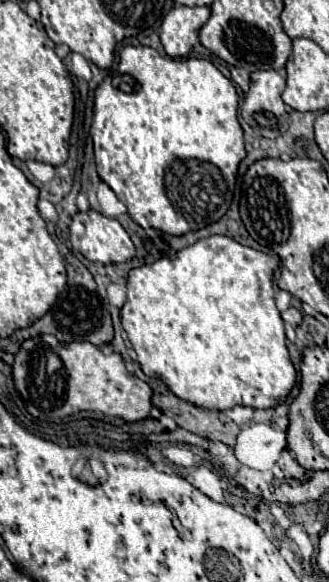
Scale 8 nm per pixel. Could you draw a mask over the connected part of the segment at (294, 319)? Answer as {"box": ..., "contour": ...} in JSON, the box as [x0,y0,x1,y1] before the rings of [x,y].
{"box":[281,308,303,343],"contour":[[[289,308],[289,310],[285,310],[285,312],[281,312],[281,316],[283,316],[285,334],[288,343],[288,335],[301,324],[301,320],[303,320],[303,316],[301,316],[301,312],[299,312],[297,308]]]}

